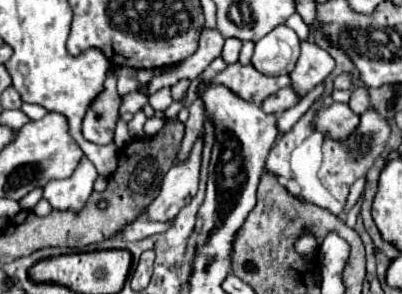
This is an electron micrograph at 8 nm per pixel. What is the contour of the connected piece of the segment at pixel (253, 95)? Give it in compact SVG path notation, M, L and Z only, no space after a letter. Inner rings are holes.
M229 64L223 72L217 72L211 80L211 86L221 84L227 86L233 94L237 94L239 98L247 100L247 102L255 102L255 104L263 104L263 100L267 96L271 96L273 92L277 92L279 88L285 88L291 84L289 76L279 76L279 78L271 78L261 74L259 70L255 70L255 66L251 64Z

